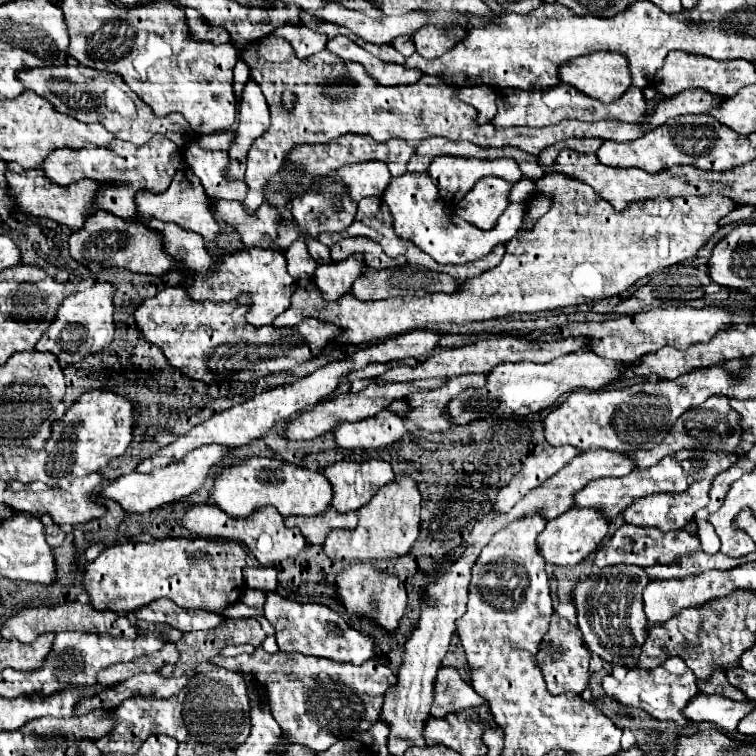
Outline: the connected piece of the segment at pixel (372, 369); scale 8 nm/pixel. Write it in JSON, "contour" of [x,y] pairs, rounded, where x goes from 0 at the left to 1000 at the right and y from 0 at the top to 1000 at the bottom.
{"contour":[[[489,480],[478,489],[466,491],[466,493],[460,493],[460,501],[463,501],[464,507],[476,501],[493,503],[501,496],[509,493],[507,492],[504,481],[505,480]]]}

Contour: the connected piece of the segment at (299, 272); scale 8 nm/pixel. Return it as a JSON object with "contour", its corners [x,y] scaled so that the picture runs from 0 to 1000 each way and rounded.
{"contour":[[[392,316],[378,329],[378,343],[381,343],[381,358],[384,358],[384,364],[389,364],[392,372],[413,369],[418,348],[413,343],[407,343],[407,332],[399,327],[399,316]]]}

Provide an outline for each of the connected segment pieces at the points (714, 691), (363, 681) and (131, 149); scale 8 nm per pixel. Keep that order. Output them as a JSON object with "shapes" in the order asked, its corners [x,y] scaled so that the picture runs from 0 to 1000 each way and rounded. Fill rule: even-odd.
{"shapes":[[[[944,885],[939,898],[934,898],[934,901],[921,898],[921,906],[923,906],[923,914],[929,919],[955,919],[955,922],[963,922],[963,925],[971,925],[971,927],[987,927],[989,925],[981,914],[976,914],[971,906],[966,906],[960,901],[960,893],[950,885]]],[[[341,856],[333,866],[317,866],[310,872],[294,869],[294,880],[341,898],[341,903],[357,914],[357,940],[368,959],[384,972],[384,978],[415,993],[429,993],[442,983],[442,943],[452,943],[456,948],[450,952],[452,967],[467,964],[471,959],[471,954],[458,948],[476,948],[495,956],[503,946],[511,911],[524,903],[519,885],[497,872],[466,880],[399,864],[357,866],[347,856]]],[[[204,179],[204,184],[198,184],[188,194],[180,194],[161,184],[151,184],[146,194],[111,194],[103,200],[87,200],[87,194],[82,194],[82,200],[71,200],[71,205],[61,210],[58,229],[69,242],[77,242],[77,245],[93,245],[108,234],[119,234],[130,239],[151,239],[151,247],[140,247],[130,255],[127,274],[140,276],[161,290],[180,290],[180,279],[175,276],[175,263],[180,253],[183,250],[193,250],[193,253],[222,250],[230,234],[233,218],[238,218],[238,208],[241,208],[241,197],[225,189],[220,179]],[[204,208],[212,208],[212,213],[204,213]],[[190,210],[196,210],[196,216],[188,216],[188,221],[183,224],[183,213],[190,213]]]]}

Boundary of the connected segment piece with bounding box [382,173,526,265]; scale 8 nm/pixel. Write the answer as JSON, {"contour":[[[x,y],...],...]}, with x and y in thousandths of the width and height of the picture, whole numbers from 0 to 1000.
{"contour":[[[537,229],[532,234],[521,234],[511,247],[505,263],[511,266],[521,287],[524,311],[542,316],[550,327],[556,327],[561,335],[566,335],[574,345],[585,351],[622,348],[627,343],[638,343],[640,337],[646,337],[656,324],[672,321],[685,308],[696,282],[693,269],[675,269],[669,279],[661,284],[659,295],[651,303],[638,306],[616,295],[614,290],[606,290],[606,284],[590,274],[566,229]]]}

